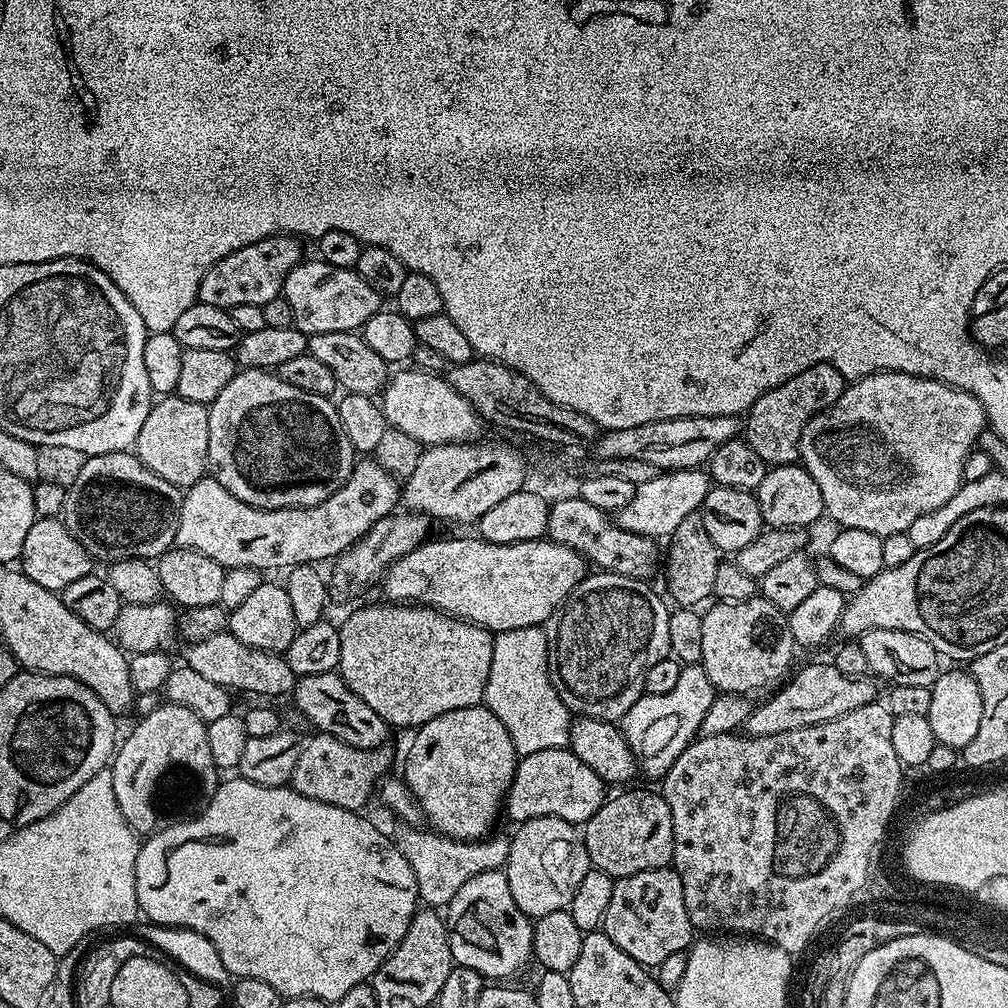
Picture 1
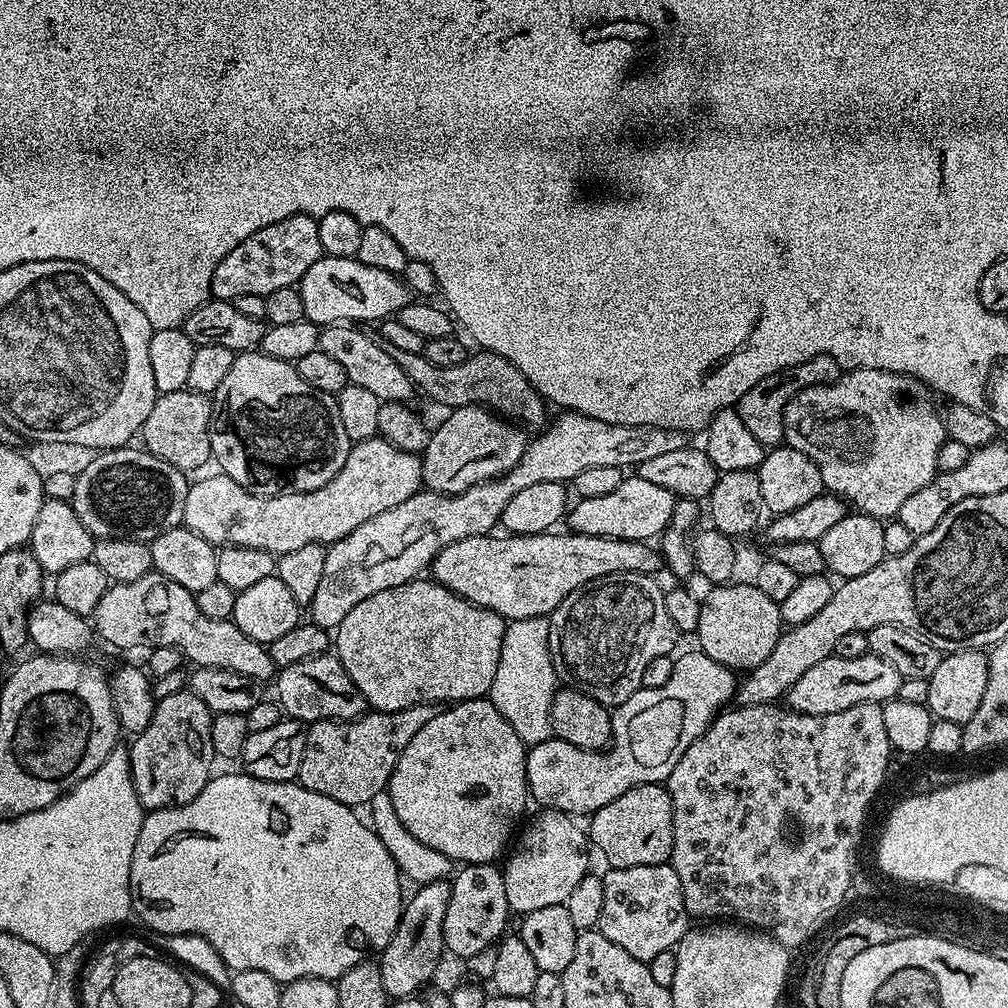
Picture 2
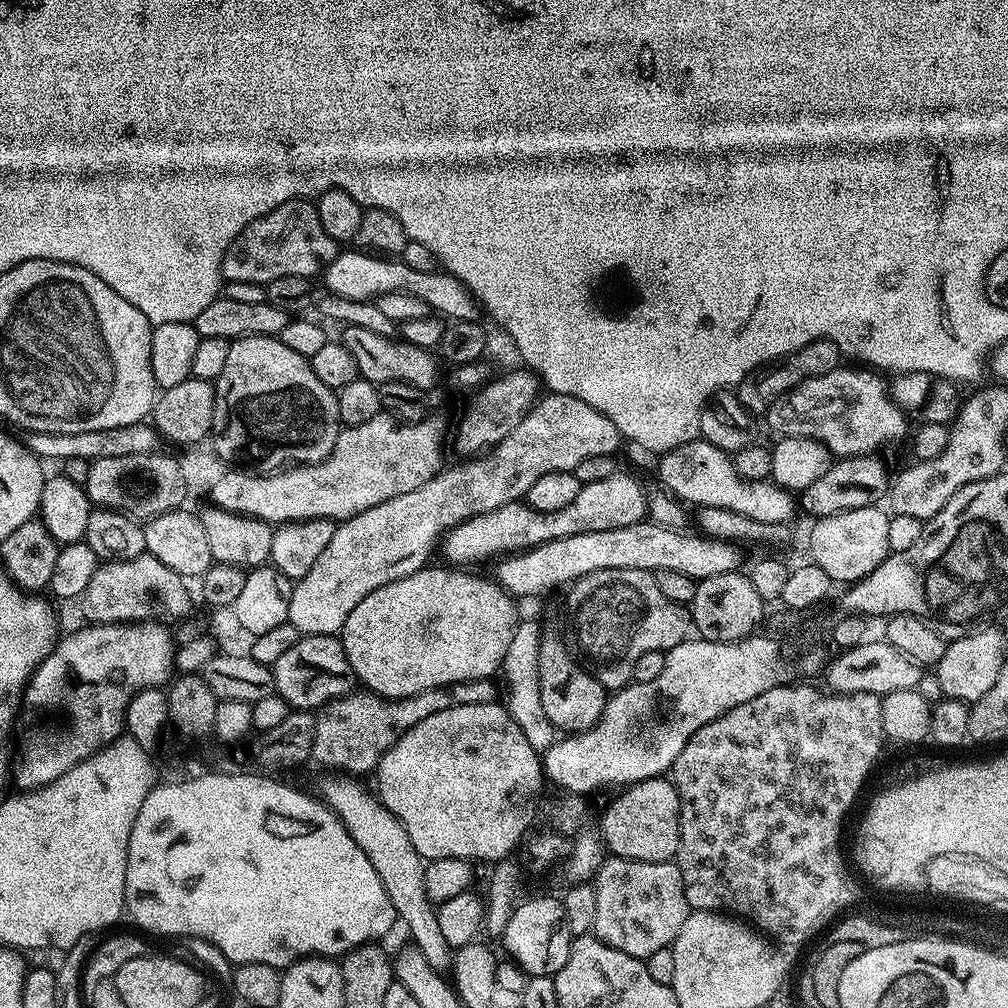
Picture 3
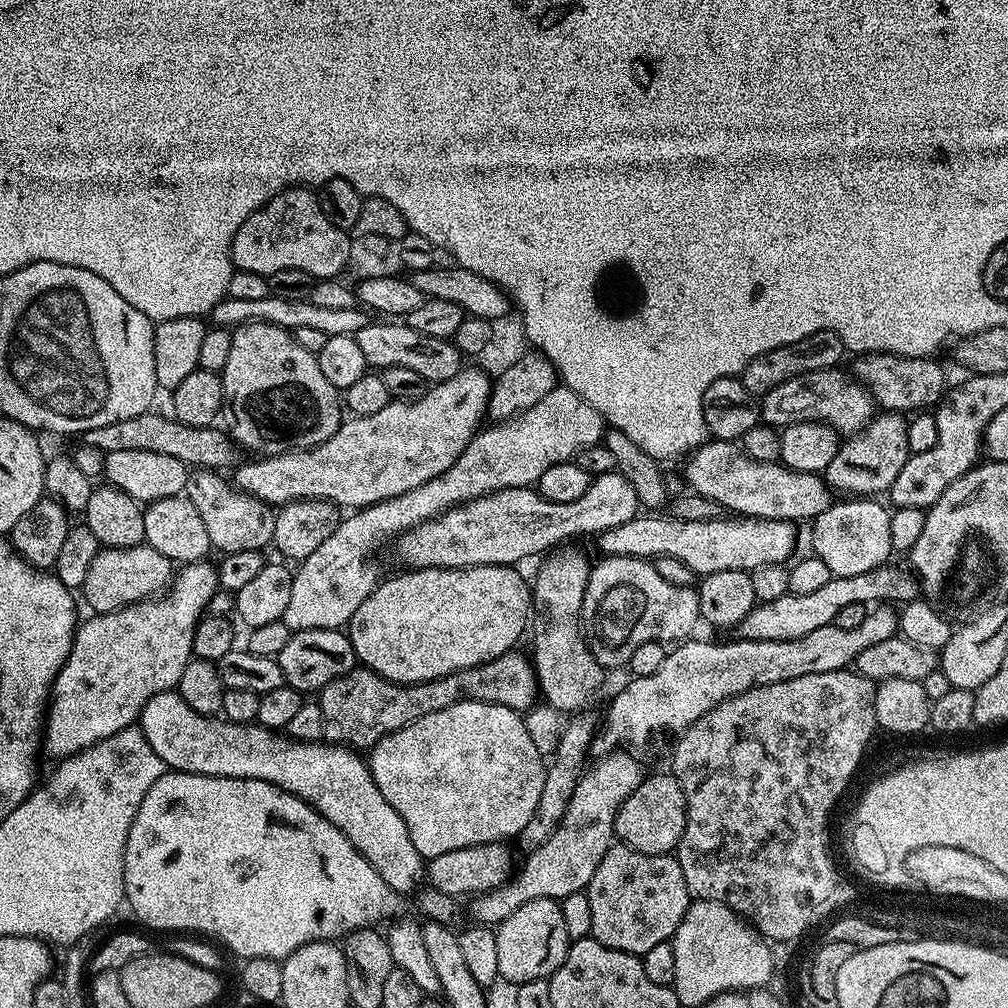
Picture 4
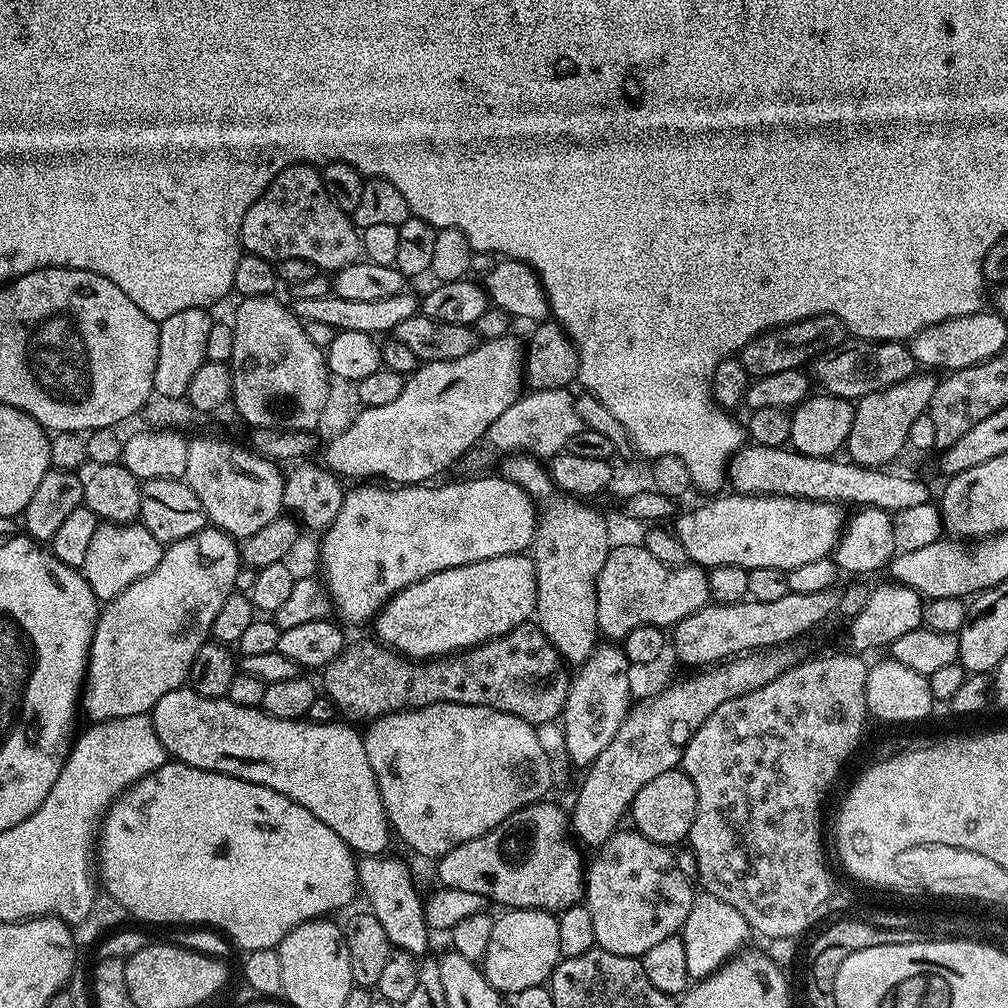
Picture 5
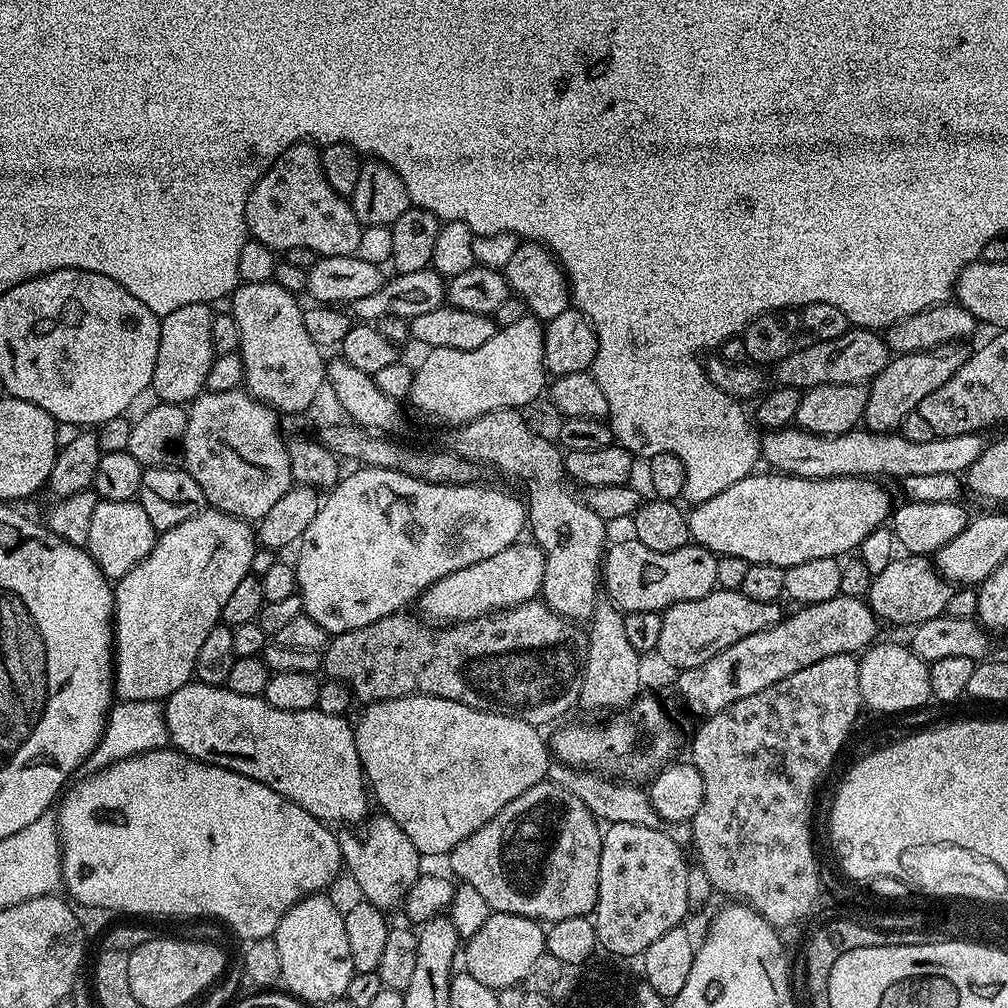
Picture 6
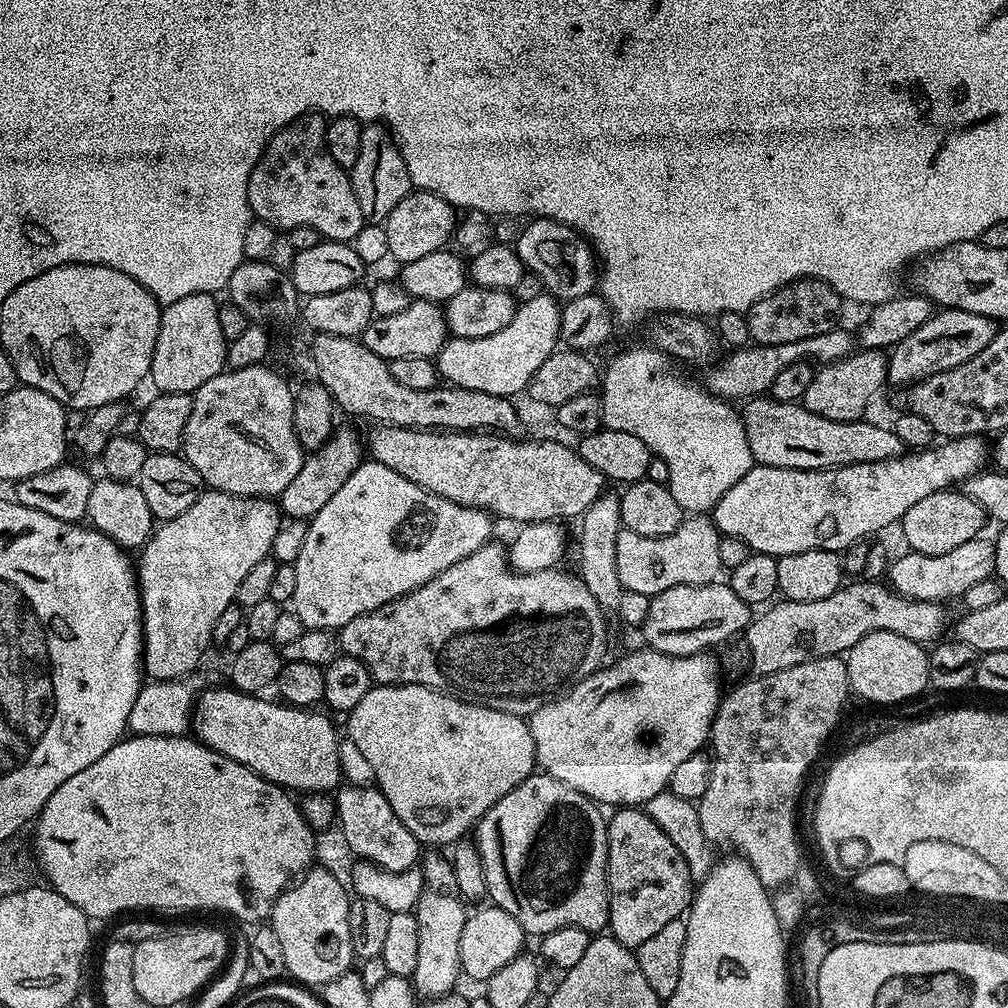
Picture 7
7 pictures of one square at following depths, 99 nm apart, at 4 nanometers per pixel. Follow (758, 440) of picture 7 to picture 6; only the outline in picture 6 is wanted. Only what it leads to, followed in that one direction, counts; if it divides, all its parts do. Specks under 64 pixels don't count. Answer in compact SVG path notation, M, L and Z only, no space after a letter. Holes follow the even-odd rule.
M789 426L787 428L773 428L763 433L760 442L760 455L763 463L768 463L769 469L775 470L780 474L787 474L790 476L801 476L807 480L825 480L831 476L863 476L865 478L884 478L880 476L897 476L903 478L905 476L913 476L914 474L964 474L967 473L968 468L974 463L978 462L978 458L985 450L985 437L978 432L971 432L970 434L954 434L953 436L933 436L930 442L910 442L904 436L897 434L895 431L891 432L869 432L867 430L853 430L846 434L838 434L837 436L815 436L813 432L805 432L799 426Z

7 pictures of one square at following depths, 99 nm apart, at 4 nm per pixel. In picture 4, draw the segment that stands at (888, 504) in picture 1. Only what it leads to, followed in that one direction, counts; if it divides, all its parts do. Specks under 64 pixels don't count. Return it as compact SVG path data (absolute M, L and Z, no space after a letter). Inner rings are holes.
M839 367L814 370L813 372L807 372L801 376L790 378L778 386L774 386L774 390L767 392L759 401L759 419L763 423L773 425L780 430L787 428L790 424L806 422L807 420L817 420L823 424L828 424L844 438L864 431L874 419L874 411L872 412L872 408L874 409L874 399L872 393L855 376L849 374L847 371L844 371L845 373L840 371L841 369Z

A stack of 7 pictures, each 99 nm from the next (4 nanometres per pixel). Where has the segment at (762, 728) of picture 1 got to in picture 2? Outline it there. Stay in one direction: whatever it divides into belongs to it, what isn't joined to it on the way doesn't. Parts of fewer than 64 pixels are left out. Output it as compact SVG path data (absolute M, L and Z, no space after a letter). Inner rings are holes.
M871 654L858 658L842 658L838 655L827 656L818 666L810 666L798 682L788 691L787 707L795 712L805 712L821 716L822 714L838 714L838 710L850 710L850 706L859 704L883 705L894 700L900 694L901 677L890 662Z

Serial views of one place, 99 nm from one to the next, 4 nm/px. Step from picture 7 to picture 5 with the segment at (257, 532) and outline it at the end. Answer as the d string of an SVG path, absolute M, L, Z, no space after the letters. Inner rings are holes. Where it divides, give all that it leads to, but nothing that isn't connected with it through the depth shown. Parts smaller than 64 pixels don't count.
M205 526L196 536L182 538L178 542L167 545L162 554L162 562L158 562L158 566L154 566L154 570L150 570L150 574L146 574L146 578L138 578L138 582L126 586L126 590L122 590L122 594L118 594L113 600L107 601L101 607L100 617L96 619L96 629L92 635L92 645L88 651L88 675L82 693L83 715L85 712L89 716L87 718L89 721L99 722L113 720L114 718L130 718L130 714L151 713L153 706L158 702L158 698L170 694L170 690L185 687L190 674L190 666L194 662L194 654L198 654L198 650L202 649L202 646L210 640L214 618L218 615L218 610L222 610L222 602L226 602L226 598L230 598L232 593L236 591L234 578L238 578L240 567L242 567L242 561L237 541L218 528Z

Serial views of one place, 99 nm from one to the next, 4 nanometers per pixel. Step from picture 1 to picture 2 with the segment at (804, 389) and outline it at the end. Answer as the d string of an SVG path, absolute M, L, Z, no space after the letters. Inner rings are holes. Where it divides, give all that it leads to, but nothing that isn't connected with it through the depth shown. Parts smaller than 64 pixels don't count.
M815 356L798 366L784 368L773 376L762 378L758 386L750 386L746 394L734 406L736 413L746 422L750 434L766 446L776 446L784 440L784 407L804 388L813 388L819 384L834 382L842 374L840 363L829 356Z

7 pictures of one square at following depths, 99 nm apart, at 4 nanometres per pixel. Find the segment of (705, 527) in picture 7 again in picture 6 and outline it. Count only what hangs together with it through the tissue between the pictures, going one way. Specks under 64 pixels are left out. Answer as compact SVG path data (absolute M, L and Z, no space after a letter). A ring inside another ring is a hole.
M635 538L609 547L602 561L602 588L621 612L658 612L694 598L706 598L717 587L716 553L690 542L678 550L659 552L642 546Z

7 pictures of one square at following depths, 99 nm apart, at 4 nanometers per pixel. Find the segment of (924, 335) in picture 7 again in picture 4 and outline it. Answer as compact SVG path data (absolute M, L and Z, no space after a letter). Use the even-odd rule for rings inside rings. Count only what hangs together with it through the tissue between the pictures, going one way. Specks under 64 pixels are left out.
M881 411L862 432L847 437L841 443L838 454L822 473L828 487L852 498L872 498L876 492L887 493L894 478L906 466L908 451L908 420L899 412ZM881 415L881 416L880 416ZM840 491L840 492L839 492Z

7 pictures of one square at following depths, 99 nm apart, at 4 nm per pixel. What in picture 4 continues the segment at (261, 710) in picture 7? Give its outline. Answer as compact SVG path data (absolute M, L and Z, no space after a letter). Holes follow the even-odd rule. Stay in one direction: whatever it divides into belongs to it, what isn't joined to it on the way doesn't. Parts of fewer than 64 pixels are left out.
M179 691L154 694L150 702L146 702L140 712L138 726L150 744L154 754L162 758L162 762L169 769L178 772L197 772L203 776L229 776L239 780L261 780L278 786L283 792L294 794L302 802L322 813L327 820L359 850L362 858L378 870L382 882L401 894L415 893L422 877L426 872L425 861L414 850L414 842L410 842L410 833L406 830L406 822L398 818L398 810L382 798L382 790L372 777L372 770L367 759L364 760L359 751L345 748L342 744L329 744L317 742L315 744L303 744L300 740L289 740L287 735L271 728L264 728L255 722L250 724L235 724L215 715L203 716L196 712L180 697Z

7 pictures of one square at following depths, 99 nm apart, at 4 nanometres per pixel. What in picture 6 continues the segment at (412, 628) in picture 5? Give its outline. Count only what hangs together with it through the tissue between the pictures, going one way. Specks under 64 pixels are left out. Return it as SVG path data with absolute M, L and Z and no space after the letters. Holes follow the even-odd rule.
M534 542L524 543L506 546L506 550L498 550L494 558L474 562L474 566L446 574L446 578L431 584L418 597L419 615L425 621L433 620L428 621L433 625L451 626L464 624L467 620L477 620L478 617L493 612L502 612L505 608L516 608L528 600L537 599L541 595L540 587L544 577L544 555Z

